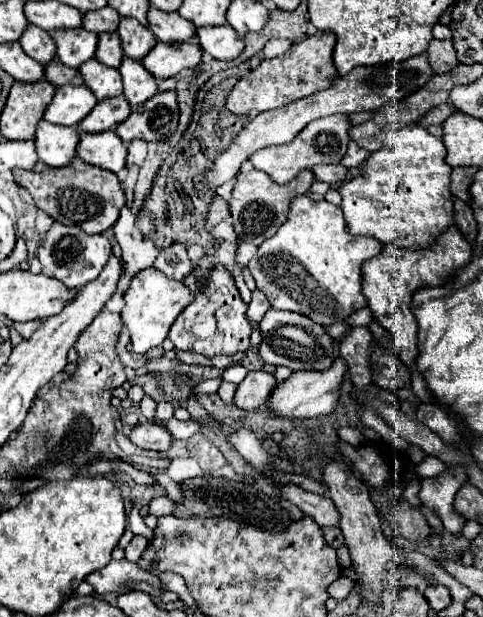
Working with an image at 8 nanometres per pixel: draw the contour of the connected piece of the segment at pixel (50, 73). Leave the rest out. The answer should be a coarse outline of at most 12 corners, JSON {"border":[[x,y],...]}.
{"border":[[50,61],[44,67],[46,81],[56,87],[82,85],[80,71]]}

